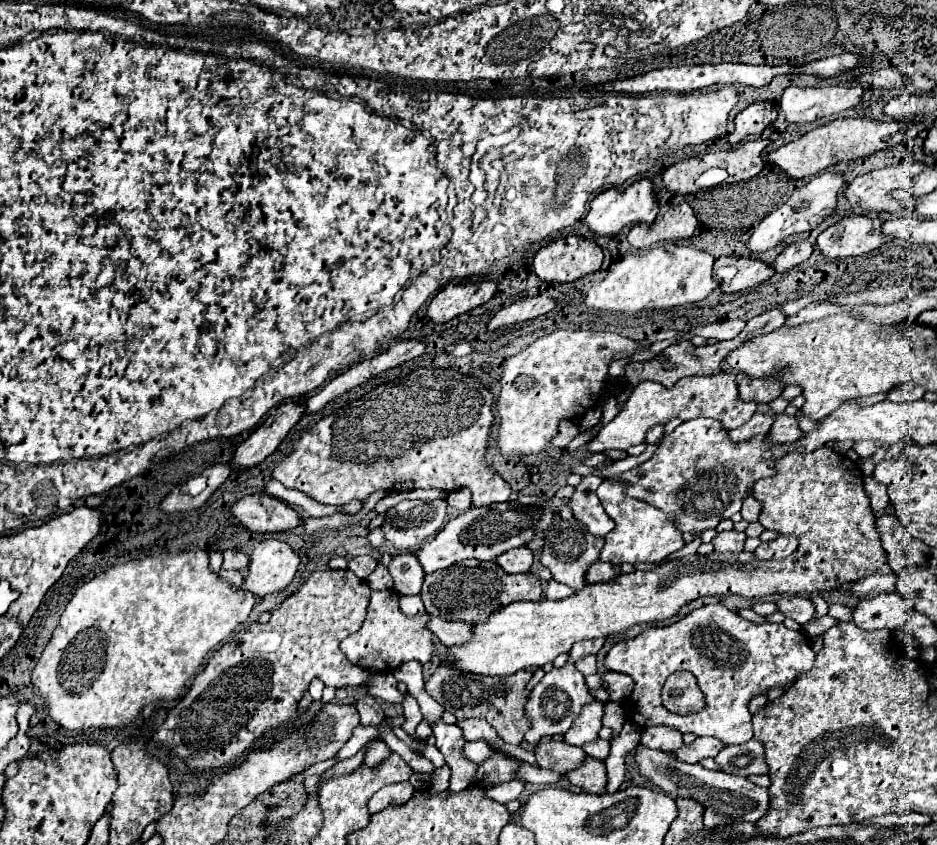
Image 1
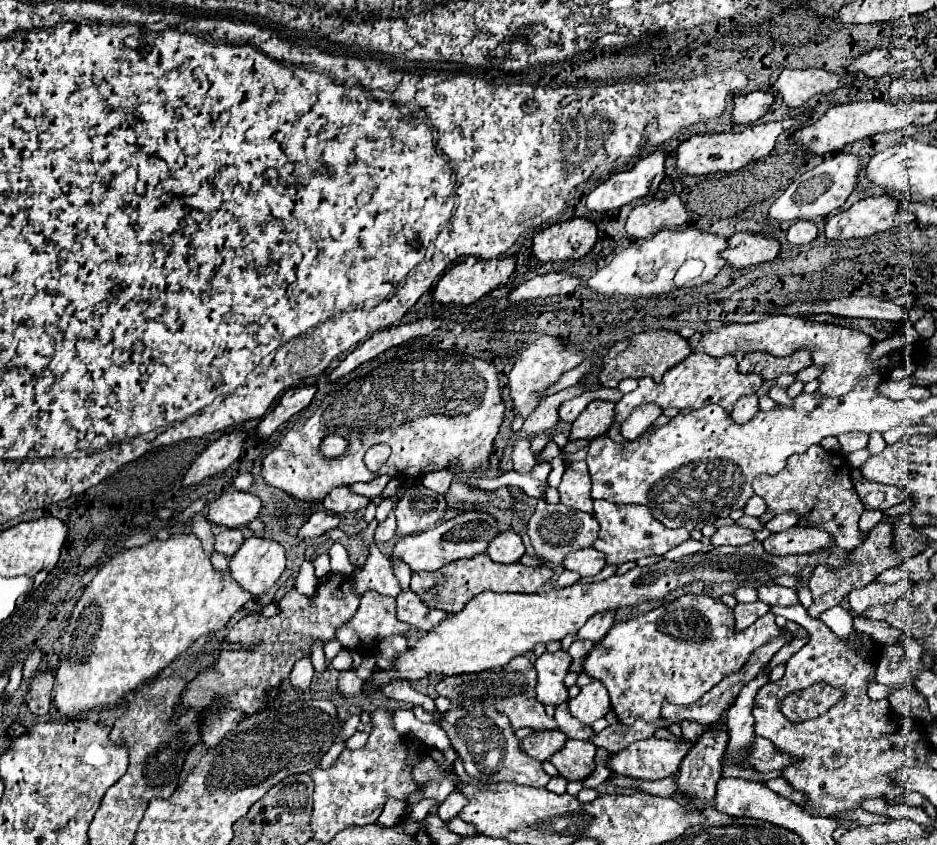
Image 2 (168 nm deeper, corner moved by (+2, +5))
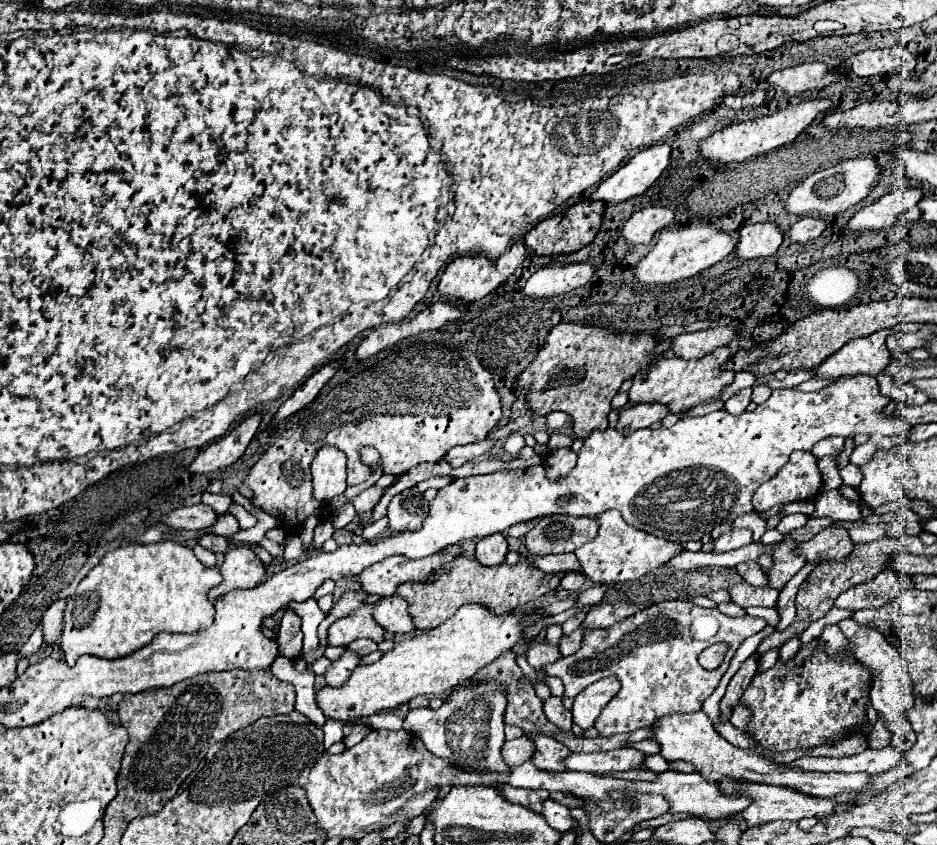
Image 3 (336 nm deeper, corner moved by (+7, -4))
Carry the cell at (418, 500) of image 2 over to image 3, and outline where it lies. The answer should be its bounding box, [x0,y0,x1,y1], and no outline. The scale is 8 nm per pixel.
[387,488,429,532]

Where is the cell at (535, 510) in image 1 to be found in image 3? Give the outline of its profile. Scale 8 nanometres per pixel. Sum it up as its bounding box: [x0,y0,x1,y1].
[361,544,461,596]

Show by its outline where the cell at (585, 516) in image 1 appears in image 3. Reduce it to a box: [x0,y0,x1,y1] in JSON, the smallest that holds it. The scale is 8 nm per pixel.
[543,448,577,480]

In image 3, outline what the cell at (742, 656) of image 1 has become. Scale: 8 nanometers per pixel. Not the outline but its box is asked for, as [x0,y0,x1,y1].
[545,600,767,736]

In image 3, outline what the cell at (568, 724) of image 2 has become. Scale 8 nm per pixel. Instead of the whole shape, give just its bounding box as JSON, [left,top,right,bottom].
[543,696,573,732]

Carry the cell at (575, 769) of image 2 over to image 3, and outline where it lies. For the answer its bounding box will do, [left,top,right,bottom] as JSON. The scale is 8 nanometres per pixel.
[531,734,569,772]

